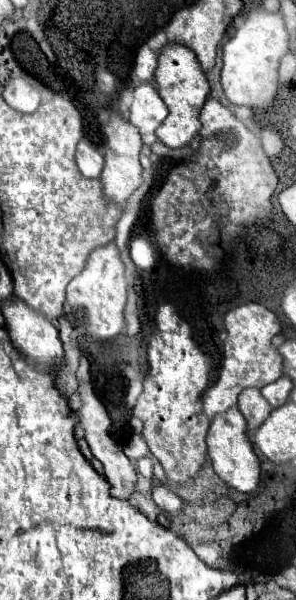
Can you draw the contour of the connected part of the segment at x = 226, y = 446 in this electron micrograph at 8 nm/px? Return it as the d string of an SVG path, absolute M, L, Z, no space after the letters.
M230 407L228 411L224 411L224 415L218 415L216 419L210 421L206 445L208 445L208 457L212 459L212 467L226 485L230 485L242 493L252 493L258 487L260 461L258 461L250 441L246 439L246 419L238 411L238 407Z

